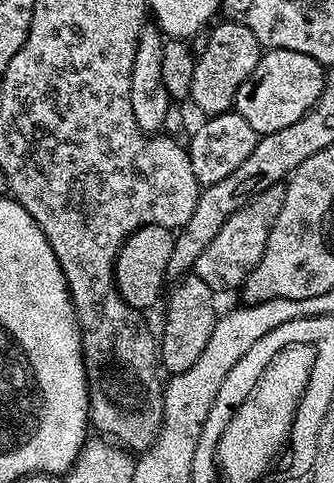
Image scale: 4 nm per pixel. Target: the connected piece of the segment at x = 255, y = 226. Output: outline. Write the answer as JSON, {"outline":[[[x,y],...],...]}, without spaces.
{"outline":[[[280,185],[258,192],[250,202],[242,205],[242,209],[238,209],[238,213],[229,217],[226,225],[218,229],[214,241],[202,249],[202,257],[198,257],[194,273],[206,281],[214,293],[243,288],[246,277],[250,277],[266,253],[266,241],[270,238],[270,229],[274,229],[274,221],[278,221],[278,213],[282,213],[283,200],[284,189]]]}

